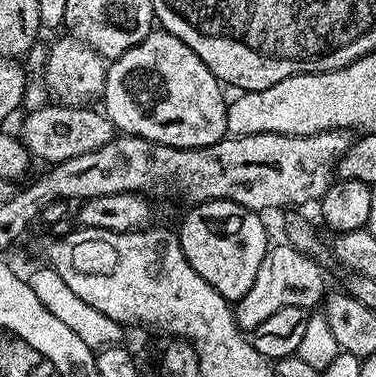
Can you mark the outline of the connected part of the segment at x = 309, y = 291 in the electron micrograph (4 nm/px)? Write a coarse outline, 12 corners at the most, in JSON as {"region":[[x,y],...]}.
{"region":[[286,241],[268,246],[234,304],[244,333],[277,309],[326,292],[320,262]]}

